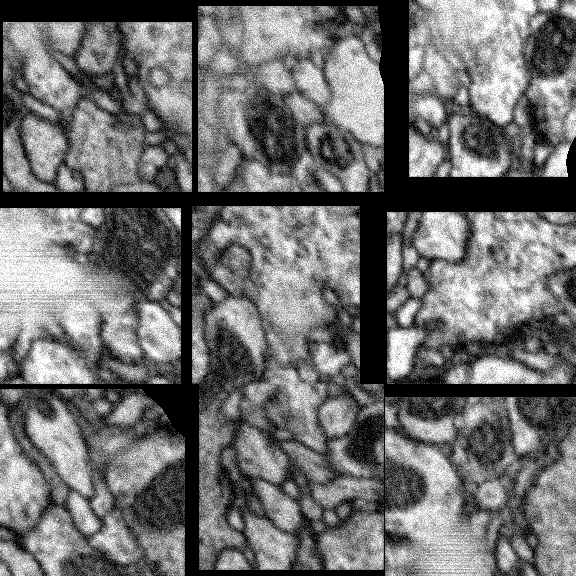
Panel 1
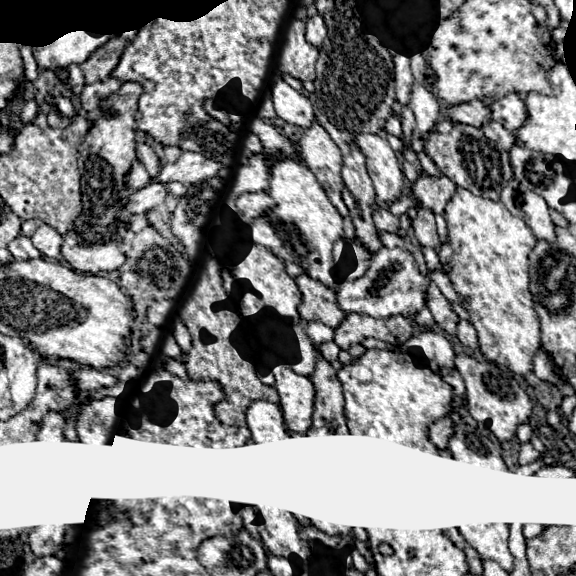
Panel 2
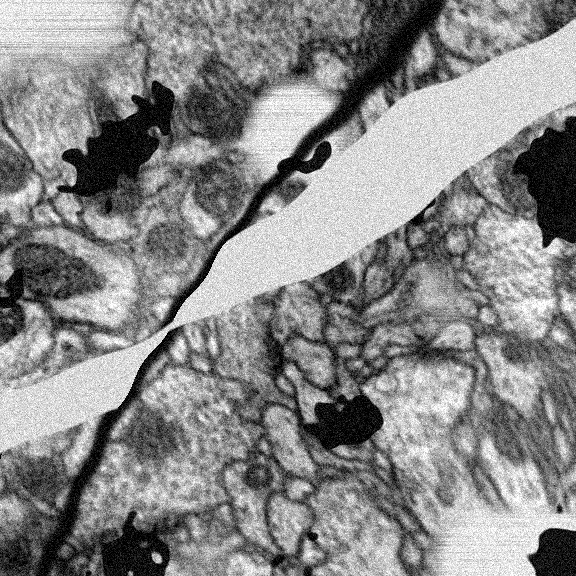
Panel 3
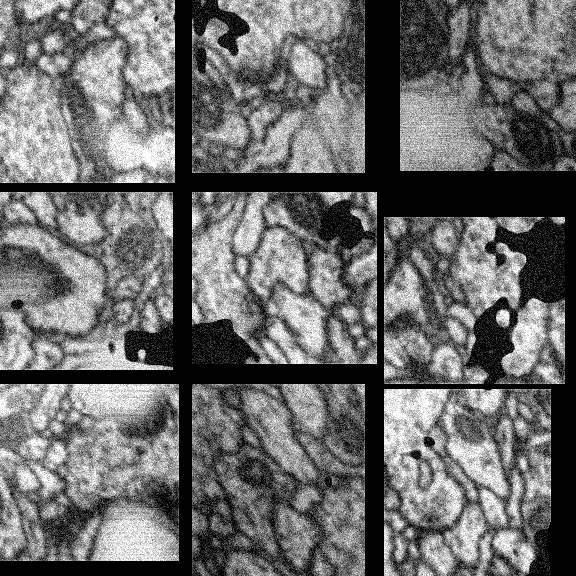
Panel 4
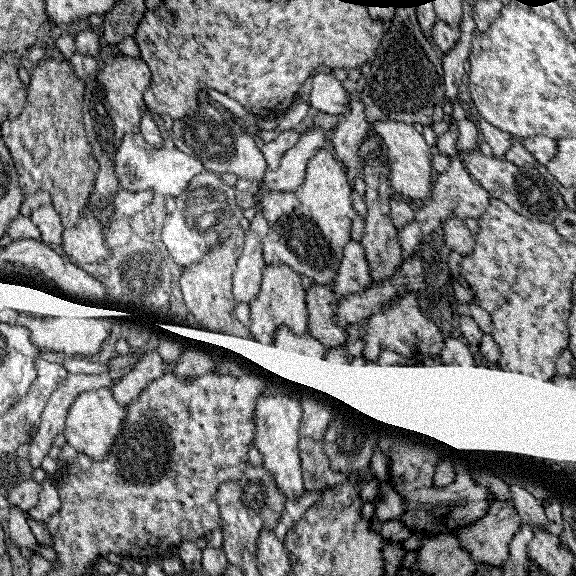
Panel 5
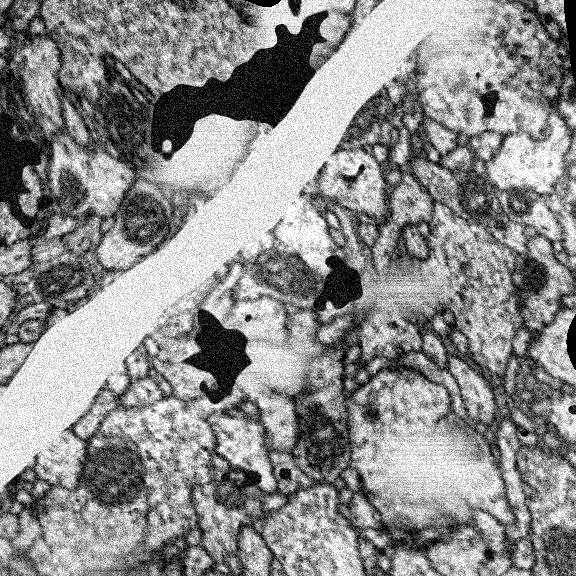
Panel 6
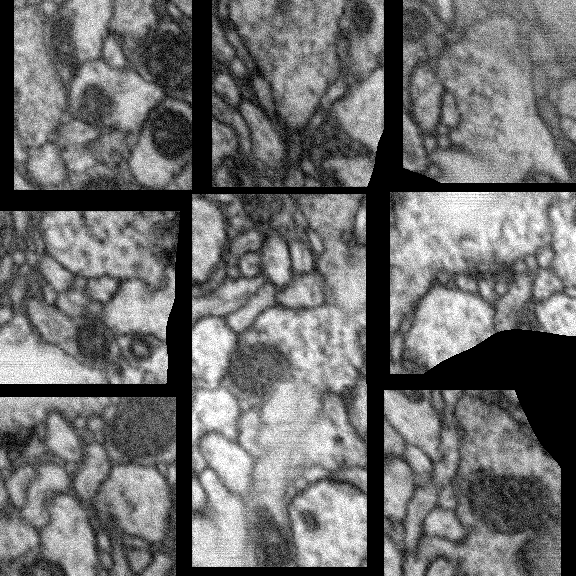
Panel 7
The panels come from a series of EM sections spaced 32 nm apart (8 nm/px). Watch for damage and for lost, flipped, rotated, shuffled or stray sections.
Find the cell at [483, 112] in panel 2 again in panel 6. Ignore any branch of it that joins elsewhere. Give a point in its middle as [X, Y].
[446, 141]

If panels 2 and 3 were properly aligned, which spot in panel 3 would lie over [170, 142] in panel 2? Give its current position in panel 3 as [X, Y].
[180, 118]

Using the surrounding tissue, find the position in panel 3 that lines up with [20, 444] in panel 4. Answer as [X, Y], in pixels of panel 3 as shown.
[55, 495]

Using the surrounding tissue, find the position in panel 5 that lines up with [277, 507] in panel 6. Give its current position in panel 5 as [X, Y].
[299, 514]

